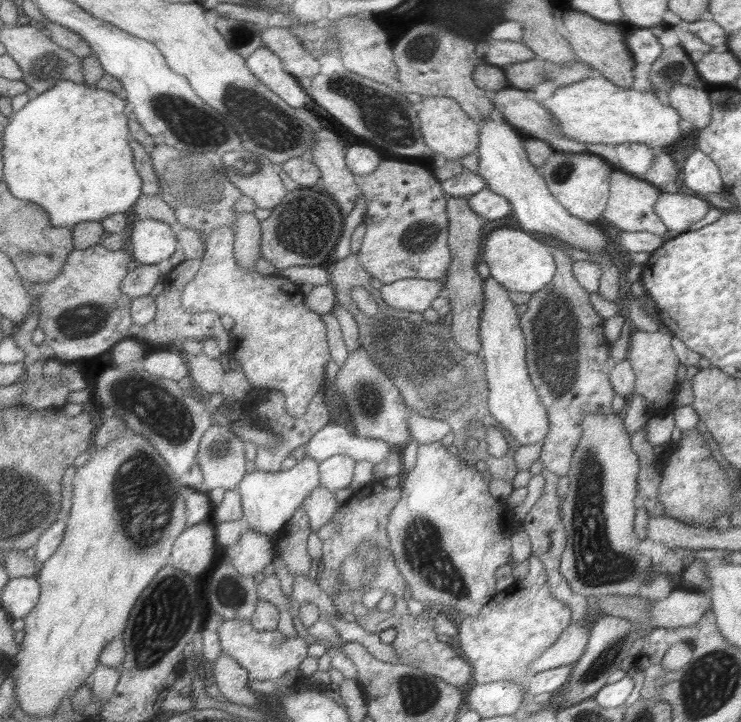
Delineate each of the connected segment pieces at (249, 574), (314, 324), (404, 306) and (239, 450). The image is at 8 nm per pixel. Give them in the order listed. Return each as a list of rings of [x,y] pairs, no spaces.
[[[245,530],[245,534],[237,542],[237,556],[233,558],[233,568],[243,578],[253,578],[265,570],[267,564],[275,564],[273,554],[273,540],[271,536],[265,536],[255,530]]]
[[[227,226],[215,228],[209,238],[205,240],[205,254],[201,258],[199,272],[195,278],[183,288],[181,294],[181,308],[185,314],[203,314],[203,312],[217,312],[219,316],[231,316],[235,326],[229,330],[231,342],[229,350],[233,358],[241,364],[245,378],[249,380],[251,388],[265,388],[265,390],[277,390],[285,396],[285,410],[289,416],[293,416],[295,422],[305,416],[311,398],[325,390],[325,366],[331,360],[329,356],[329,344],[327,344],[327,328],[321,322],[319,314],[309,312],[303,306],[305,294],[297,284],[293,284],[287,278],[281,278],[277,274],[273,276],[261,276],[253,268],[241,268],[235,262],[233,248],[235,248],[235,232]]]
[[[405,278],[391,284],[383,284],[379,292],[387,306],[397,308],[401,312],[423,314],[427,308],[431,308],[437,296],[445,294],[445,284],[441,284],[441,280]]]
[[[211,426],[201,436],[197,464],[209,492],[213,488],[235,490],[247,476],[247,460],[243,458],[245,442],[227,426]]]

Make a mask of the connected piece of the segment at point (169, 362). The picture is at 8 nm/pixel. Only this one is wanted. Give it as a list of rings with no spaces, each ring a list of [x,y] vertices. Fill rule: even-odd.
[[[153,350],[143,360],[143,370],[157,378],[167,378],[173,382],[179,382],[181,378],[189,376],[189,366],[185,362],[185,356],[173,354],[169,350]]]

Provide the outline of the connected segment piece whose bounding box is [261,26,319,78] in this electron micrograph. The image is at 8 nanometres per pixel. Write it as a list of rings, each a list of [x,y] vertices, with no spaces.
[[[261,28],[263,48],[269,48],[279,62],[283,62],[283,72],[293,78],[313,78],[319,74],[319,60],[311,58],[311,54],[301,46],[299,38],[287,30],[279,28]]]

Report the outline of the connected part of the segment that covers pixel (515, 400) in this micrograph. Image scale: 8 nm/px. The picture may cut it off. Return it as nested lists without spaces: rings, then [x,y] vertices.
[[[487,278],[483,282],[483,306],[481,306],[481,320],[479,320],[479,342],[481,342],[479,356],[485,362],[485,370],[487,370],[485,378],[487,378],[487,384],[489,384],[487,406],[489,406],[491,416],[503,428],[507,428],[521,446],[525,446],[525,444],[543,442],[543,438],[549,430],[549,422],[547,422],[547,412],[545,412],[543,404],[539,402],[537,390],[535,390],[535,386],[531,384],[531,378],[529,378],[529,370],[527,370],[527,362],[525,362],[525,336],[523,336],[523,330],[519,326],[521,318],[517,318],[515,310],[517,310],[517,306],[507,298],[505,288],[499,282],[495,282],[493,278]]]

